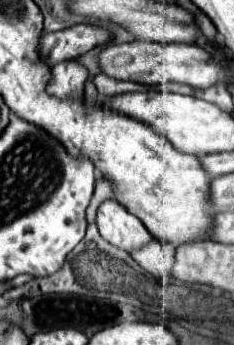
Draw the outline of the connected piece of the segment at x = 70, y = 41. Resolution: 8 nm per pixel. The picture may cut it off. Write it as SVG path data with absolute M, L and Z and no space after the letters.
M76 24L62 32L44 34L42 42L40 42L40 50L44 54L44 60L50 66L54 66L62 60L78 58L78 56L86 54L88 50L102 46L106 42L110 42L110 32L104 30L102 26Z

